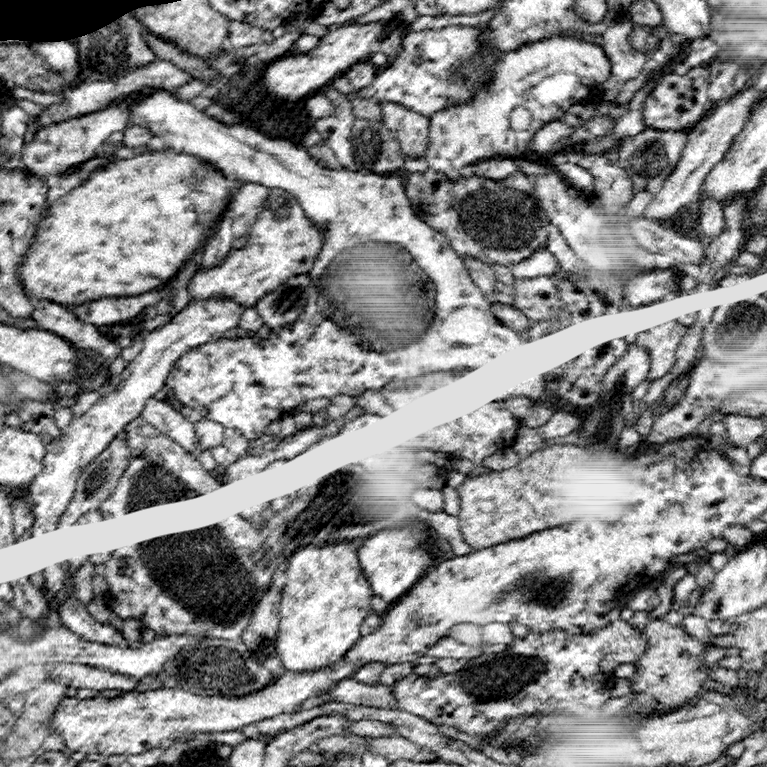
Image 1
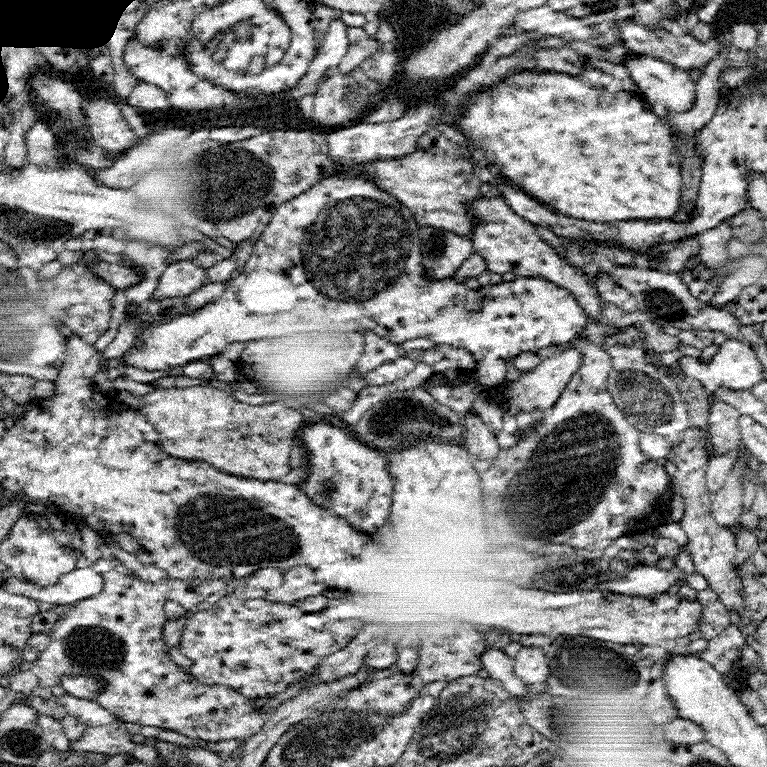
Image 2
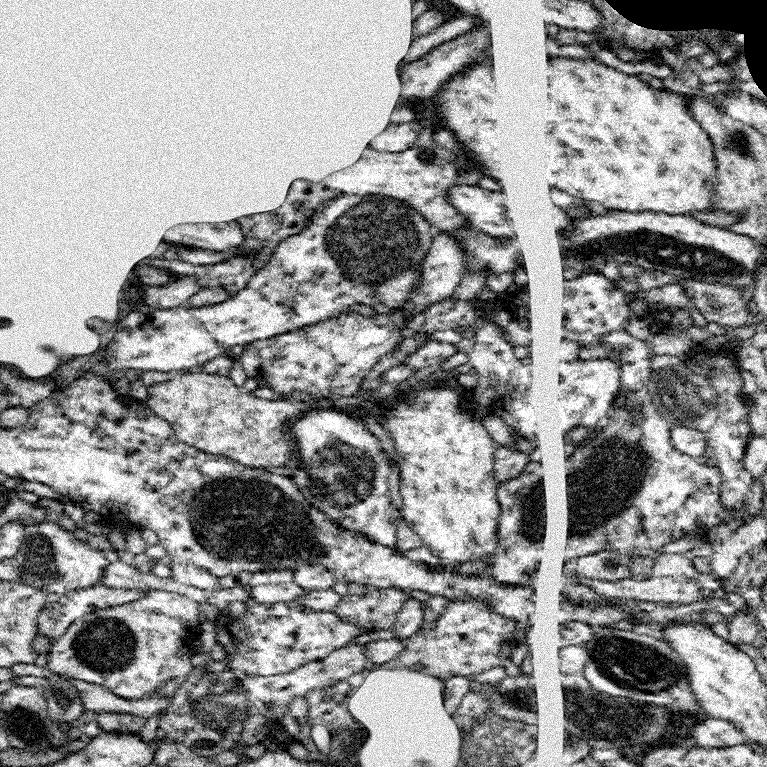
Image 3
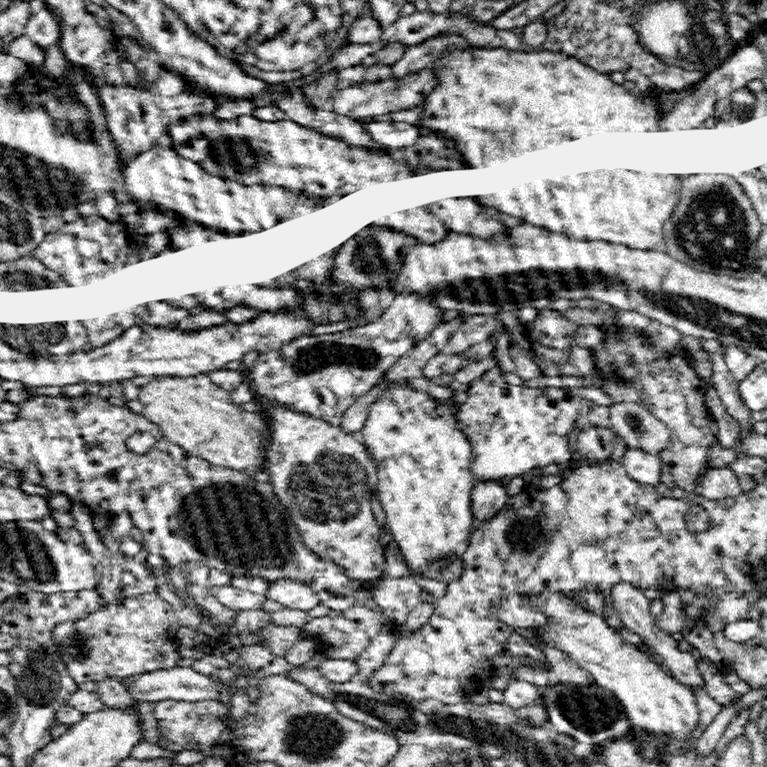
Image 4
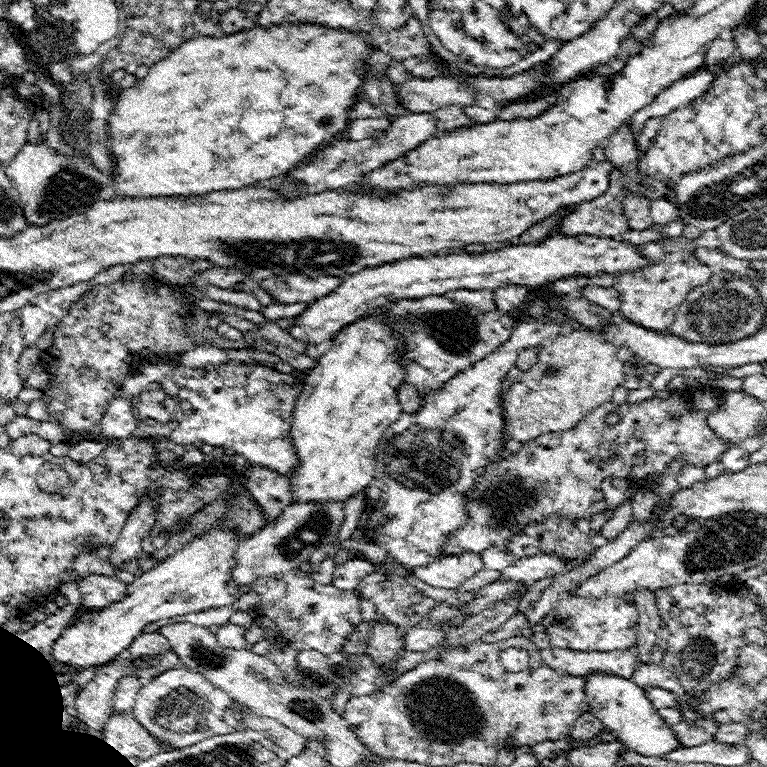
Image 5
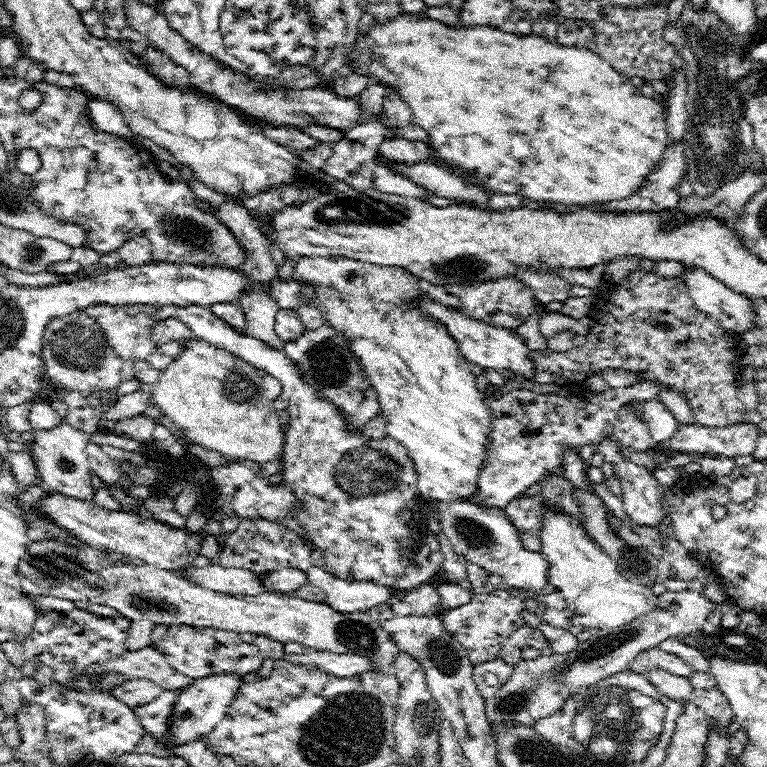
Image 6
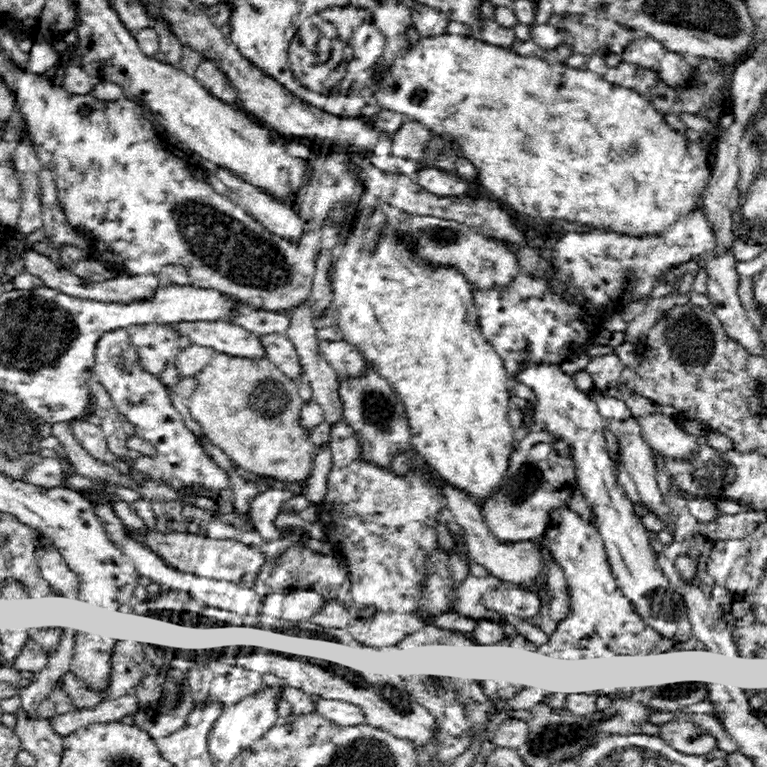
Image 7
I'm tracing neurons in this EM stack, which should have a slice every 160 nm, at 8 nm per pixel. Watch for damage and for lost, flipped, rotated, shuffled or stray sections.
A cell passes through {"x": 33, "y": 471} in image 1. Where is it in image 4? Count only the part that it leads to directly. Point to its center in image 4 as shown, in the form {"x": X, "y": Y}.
{"x": 757, "y": 390}

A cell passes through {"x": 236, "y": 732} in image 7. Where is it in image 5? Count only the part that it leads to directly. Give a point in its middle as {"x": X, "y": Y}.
{"x": 618, "y": 703}

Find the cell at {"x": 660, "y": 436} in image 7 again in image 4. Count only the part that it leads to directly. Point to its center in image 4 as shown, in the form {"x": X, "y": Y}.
{"x": 645, "y": 467}

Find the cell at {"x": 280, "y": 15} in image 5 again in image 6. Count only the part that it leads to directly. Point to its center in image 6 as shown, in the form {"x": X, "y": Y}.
{"x": 484, "y": 9}

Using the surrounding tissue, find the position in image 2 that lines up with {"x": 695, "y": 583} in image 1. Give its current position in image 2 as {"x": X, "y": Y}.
{"x": 64, "y": 536}

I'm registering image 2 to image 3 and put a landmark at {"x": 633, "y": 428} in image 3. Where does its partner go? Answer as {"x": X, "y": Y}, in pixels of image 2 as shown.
{"x": 596, "y": 429}

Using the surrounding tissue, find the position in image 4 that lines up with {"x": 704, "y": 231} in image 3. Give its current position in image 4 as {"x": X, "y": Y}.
{"x": 671, "y": 272}

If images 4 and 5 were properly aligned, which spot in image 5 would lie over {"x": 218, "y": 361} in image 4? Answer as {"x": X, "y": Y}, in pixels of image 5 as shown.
{"x": 544, "y": 329}

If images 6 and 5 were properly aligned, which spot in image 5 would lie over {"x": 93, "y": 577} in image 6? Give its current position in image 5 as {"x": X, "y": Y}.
{"x": 698, "y": 553}

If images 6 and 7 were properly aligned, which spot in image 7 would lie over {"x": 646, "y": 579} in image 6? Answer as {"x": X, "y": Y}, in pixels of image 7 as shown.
{"x": 669, "y": 617}

